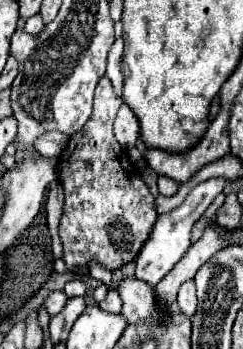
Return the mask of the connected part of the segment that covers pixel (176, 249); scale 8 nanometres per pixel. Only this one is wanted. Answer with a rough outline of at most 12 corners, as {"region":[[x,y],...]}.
{"region":[[227,179],[199,183],[159,215],[135,277],[157,285],[191,247],[191,227]]}

